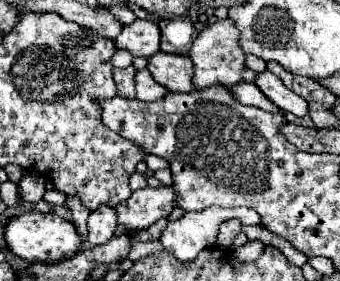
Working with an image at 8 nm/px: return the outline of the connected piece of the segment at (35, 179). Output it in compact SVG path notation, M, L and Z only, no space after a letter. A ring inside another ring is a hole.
M24 172L22 180L18 182L18 192L22 202L36 204L44 194L44 176L40 176L38 172Z

